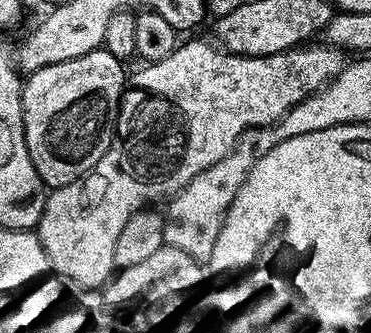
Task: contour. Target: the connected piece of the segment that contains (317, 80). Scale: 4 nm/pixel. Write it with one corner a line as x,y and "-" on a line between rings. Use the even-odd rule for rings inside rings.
183,41
165,59
142,65
142,70
132,71
131,82
141,90
149,90
150,95
168,102
177,112
177,122
173,130
181,130
185,134
185,142
189,142
189,154
185,158
185,166
177,170
177,178
169,178
169,182
145,182
145,178
137,178
137,182
125,182
121,174
117,178
109,178
105,170
101,172
101,182
89,182
86,176
82,180
73,181
69,185
54,187
47,195
45,207
41,212
41,219
35,227
38,240
43,244
43,252
47,252
47,260
54,275
68,280
74,287
81,286
85,290
96,290
104,287
105,283
115,273
115,243
123,224
135,212
139,212
137,206
109,206
109,202
93,202
89,206
89,190
86,186
97,186
101,194
97,198
125,198
125,202
142,202
145,207
163,198
171,198
183,189
199,172
211,168
211,164
219,164
223,156
227,156
237,147
237,141
246,130
257,127
270,127
278,123
289,110
295,108
305,98
322,90
327,83
332,82
333,77
347,65
347,58
342,51
333,46
318,44
302,44
296,48
283,50
277,54
259,55
234,54
225,48
216,50
209,42
185,42

